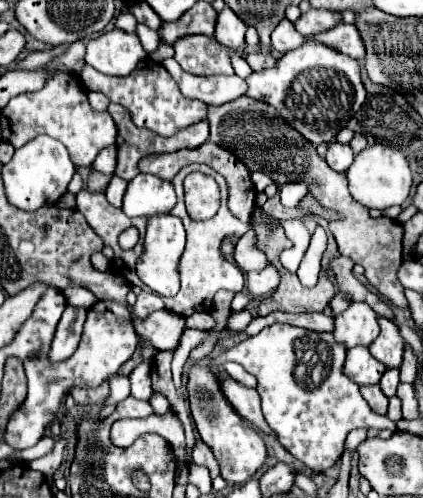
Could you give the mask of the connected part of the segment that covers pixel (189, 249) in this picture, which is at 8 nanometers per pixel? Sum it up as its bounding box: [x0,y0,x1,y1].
[164,165,262,317]

